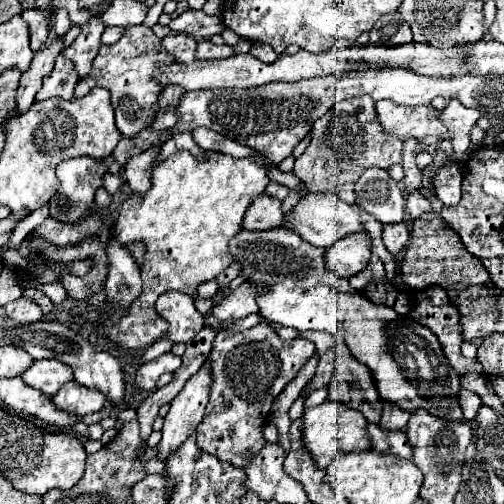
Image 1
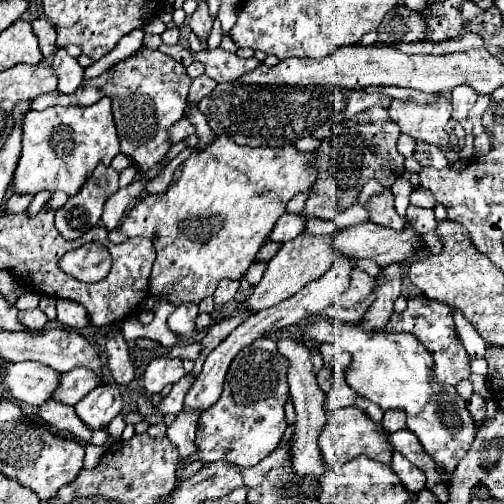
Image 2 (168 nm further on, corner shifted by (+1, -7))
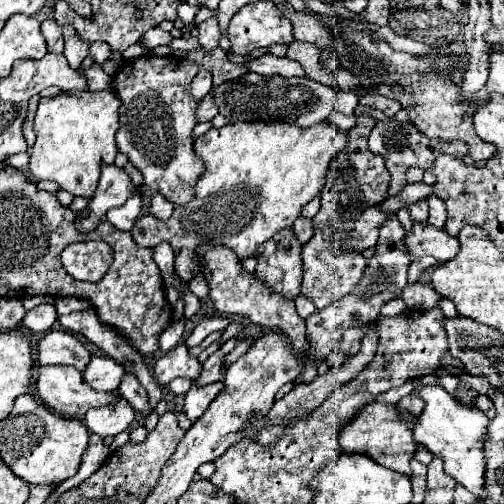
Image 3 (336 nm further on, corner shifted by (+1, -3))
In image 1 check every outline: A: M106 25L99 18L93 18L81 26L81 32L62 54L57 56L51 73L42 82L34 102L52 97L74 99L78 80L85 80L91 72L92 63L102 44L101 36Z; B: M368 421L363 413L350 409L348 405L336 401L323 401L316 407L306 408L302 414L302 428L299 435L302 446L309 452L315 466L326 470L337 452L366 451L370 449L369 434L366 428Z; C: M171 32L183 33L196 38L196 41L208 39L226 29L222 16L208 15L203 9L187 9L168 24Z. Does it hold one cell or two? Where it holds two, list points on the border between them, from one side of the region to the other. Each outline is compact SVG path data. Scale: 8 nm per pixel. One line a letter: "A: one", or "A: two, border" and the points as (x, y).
A: two, border (61, 55), (73, 67), (78, 79)
B: one
C: one

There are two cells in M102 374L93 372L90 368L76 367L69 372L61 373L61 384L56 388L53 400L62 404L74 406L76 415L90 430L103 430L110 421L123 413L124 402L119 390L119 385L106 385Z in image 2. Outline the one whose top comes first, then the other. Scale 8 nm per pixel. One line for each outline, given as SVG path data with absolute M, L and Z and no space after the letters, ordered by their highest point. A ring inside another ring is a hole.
M76 367L69 372L61 373L61 384L56 388L53 400L75 406L89 392L104 385L102 378L102 374L85 367Z
M106 385L95 388L74 406L76 415L90 430L103 430L110 421L123 413L124 402L119 385Z

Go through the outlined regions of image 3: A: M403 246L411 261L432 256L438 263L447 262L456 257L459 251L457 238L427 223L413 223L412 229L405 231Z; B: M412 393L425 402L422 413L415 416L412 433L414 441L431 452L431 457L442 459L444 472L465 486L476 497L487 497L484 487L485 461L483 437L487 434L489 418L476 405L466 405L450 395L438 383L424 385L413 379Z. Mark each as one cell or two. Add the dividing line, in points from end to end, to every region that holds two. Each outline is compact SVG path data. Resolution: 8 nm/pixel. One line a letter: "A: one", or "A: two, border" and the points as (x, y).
A: one
B: one

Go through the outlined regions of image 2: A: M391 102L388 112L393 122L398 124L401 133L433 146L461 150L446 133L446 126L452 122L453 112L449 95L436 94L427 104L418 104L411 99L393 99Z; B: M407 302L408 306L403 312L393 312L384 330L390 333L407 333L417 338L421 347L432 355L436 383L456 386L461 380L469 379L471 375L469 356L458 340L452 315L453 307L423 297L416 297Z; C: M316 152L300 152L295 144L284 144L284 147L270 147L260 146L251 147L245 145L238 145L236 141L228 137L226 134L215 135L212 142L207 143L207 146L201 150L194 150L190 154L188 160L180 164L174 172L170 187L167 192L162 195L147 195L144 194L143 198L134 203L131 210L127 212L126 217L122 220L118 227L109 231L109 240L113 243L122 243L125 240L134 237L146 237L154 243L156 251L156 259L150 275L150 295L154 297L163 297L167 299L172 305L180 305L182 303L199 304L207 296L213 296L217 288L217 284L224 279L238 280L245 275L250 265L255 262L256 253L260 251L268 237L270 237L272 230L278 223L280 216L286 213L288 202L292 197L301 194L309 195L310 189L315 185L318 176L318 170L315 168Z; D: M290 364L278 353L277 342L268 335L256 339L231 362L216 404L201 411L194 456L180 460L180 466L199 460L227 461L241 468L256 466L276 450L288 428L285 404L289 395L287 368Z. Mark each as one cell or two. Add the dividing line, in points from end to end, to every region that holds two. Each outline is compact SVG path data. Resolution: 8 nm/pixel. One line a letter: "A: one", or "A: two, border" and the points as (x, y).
A: one
B: one
C: one
D: one

